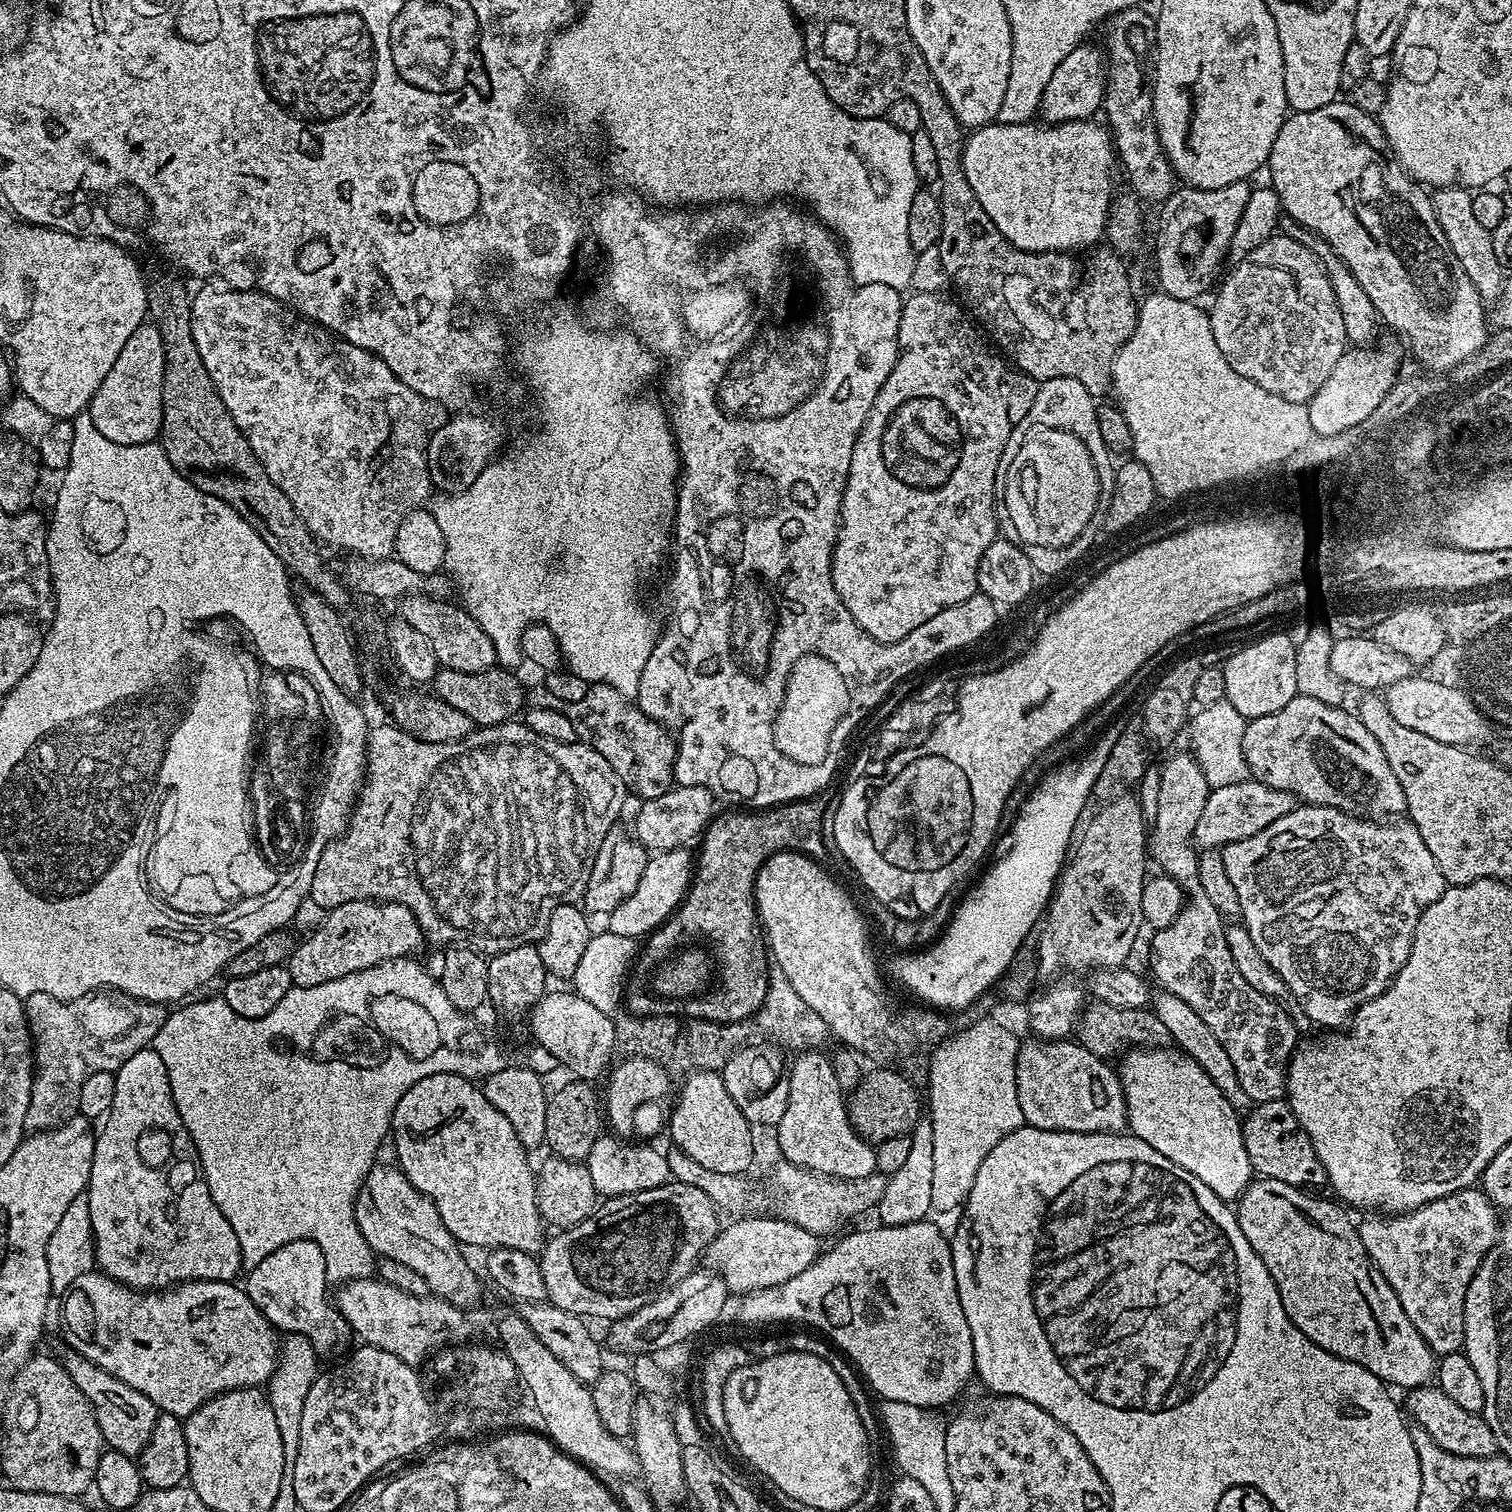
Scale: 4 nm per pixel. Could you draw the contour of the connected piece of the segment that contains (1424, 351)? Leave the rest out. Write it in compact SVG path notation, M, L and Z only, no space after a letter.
M1337 98L1326 106L1318 106L1318 110L1292 112L1284 119L1282 130L1278 130L1278 138L1274 138L1274 146L1268 155L1267 172L1269 178L1272 179L1270 187L1277 192L1280 199L1283 215L1289 216L1287 218L1289 221L1300 224L1303 228L1309 228L1314 235L1320 236L1336 251L1338 258L1342 258L1342 262L1346 262L1346 266L1350 266L1350 274L1354 274L1354 278L1358 278L1362 290L1366 290L1370 302L1374 302L1377 317L1383 323L1385 320L1408 343L1413 358L1421 364L1419 367L1425 373L1451 373L1452 368L1470 358L1488 341L1490 324L1486 319L1485 301L1480 299L1474 282L1470 282L1470 278L1466 278L1466 270L1462 270L1458 258L1454 258L1454 250L1450 250L1450 242L1446 242L1446 234L1442 234L1442 226L1438 226L1438 218L1432 208L1431 195L1417 181L1413 180L1408 171L1397 162L1392 154L1392 149L1388 146L1388 139L1385 138L1384 131L1380 129L1380 121L1376 116L1358 110L1358 106L1348 98Z

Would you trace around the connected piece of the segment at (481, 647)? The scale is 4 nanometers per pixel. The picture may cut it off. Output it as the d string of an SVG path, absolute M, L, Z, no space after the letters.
M404 598L399 601L399 619L410 622L418 634L426 634L426 638L430 638L441 668L449 668L451 672L478 674L497 667L494 642L490 642L486 630L482 630L482 626L478 626L478 622L474 622L472 615L464 611L463 607L455 603L439 604L436 600L416 599L420 598Z

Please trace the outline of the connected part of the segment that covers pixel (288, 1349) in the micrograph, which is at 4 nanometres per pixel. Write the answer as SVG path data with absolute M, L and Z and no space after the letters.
M289 1332L279 1341L276 1368L272 1371L266 1385L266 1395L270 1402L270 1410L274 1410L274 1422L278 1426L278 1435L282 1437L285 1465L291 1466L298 1458L298 1437L302 1430L302 1406L306 1402L306 1394L310 1394L310 1386L315 1382L318 1369L322 1364L310 1339L298 1332Z

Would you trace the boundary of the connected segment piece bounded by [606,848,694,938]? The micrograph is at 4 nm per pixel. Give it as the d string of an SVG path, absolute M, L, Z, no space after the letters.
M688 848L655 853L642 874L642 882L638 882L638 890L634 890L630 898L623 900L615 910L607 913L607 931L633 938L644 938L662 927L679 908L692 887L694 856L690 853Z

